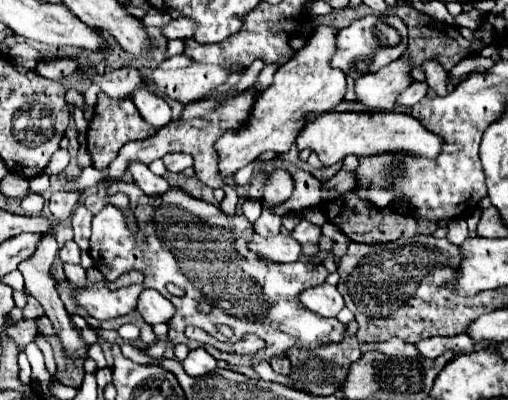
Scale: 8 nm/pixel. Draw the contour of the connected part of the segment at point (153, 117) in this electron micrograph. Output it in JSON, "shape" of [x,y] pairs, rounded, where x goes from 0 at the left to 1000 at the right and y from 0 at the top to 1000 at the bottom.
{"shape":[[[287,208],[260,233],[260,253],[272,268],[276,288],[307,323],[323,318],[339,298],[339,278],[331,258],[311,233],[303,233]]]}

